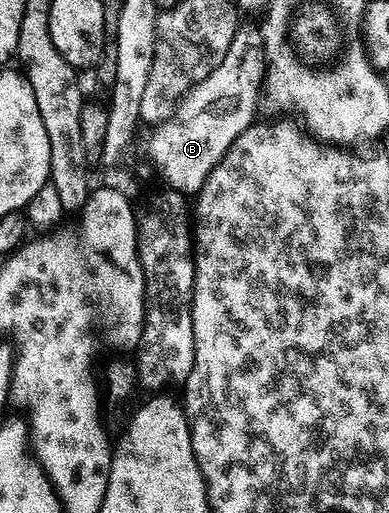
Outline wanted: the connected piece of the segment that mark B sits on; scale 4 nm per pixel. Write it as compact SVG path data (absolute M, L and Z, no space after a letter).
M242 31L237 32L224 59L200 83L186 93L186 98L176 111L153 133L148 151L163 179L173 192L193 196L202 189L204 182L220 159L229 151L232 143L255 122L256 105L262 93L265 80L265 56L261 48L254 44Z

